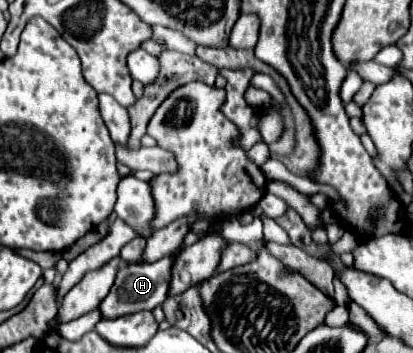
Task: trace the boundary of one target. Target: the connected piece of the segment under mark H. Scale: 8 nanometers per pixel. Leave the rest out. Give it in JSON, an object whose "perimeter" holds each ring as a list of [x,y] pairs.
{"perimeter":[[[175,253],[169,257],[163,257],[159,261],[153,261],[153,263],[137,263],[137,265],[123,263],[119,267],[117,279],[115,279],[109,295],[99,305],[103,317],[115,319],[115,317],[137,313],[137,311],[153,311],[157,305],[161,305],[169,295],[169,273],[171,273],[171,265],[173,265],[173,257],[175,257]]]}

